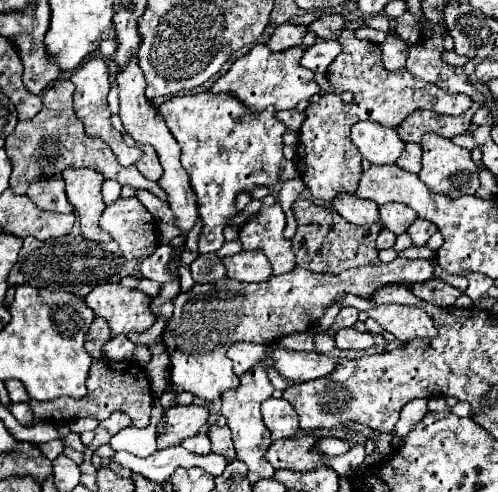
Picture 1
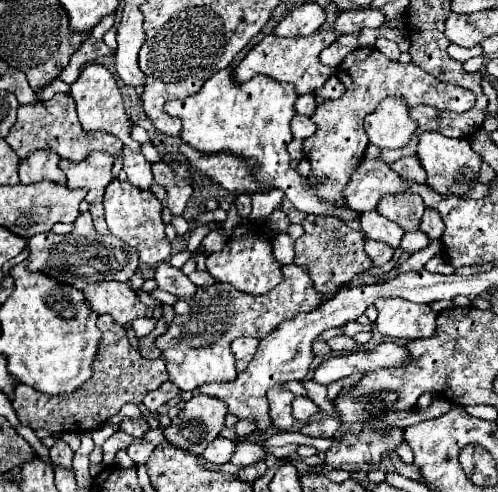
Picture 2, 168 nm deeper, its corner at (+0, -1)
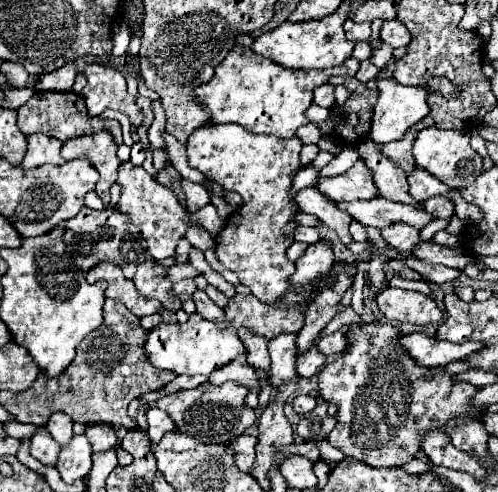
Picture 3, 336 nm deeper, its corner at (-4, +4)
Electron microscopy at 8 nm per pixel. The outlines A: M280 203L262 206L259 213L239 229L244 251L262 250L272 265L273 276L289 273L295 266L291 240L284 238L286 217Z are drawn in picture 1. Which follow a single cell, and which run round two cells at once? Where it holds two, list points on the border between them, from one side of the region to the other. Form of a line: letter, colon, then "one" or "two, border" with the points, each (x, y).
A: one

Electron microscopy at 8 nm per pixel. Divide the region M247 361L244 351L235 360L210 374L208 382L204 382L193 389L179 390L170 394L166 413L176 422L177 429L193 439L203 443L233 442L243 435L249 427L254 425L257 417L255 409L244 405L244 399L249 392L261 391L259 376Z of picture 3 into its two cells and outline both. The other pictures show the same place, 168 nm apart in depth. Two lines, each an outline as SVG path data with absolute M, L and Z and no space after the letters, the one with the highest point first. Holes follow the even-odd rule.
M244 351L235 360L229 361L228 364L219 369L215 369L215 372L210 374L208 382L211 385L222 385L228 381L232 381L233 384L243 385L248 389L248 392L261 391L261 382L259 376L254 371L255 368L250 366L247 361L247 352Z
M232 381L222 385L211 385L204 382L193 389L179 390L170 394L166 413L176 422L177 429L193 439L203 443L233 442L254 425L257 417L255 409L244 405L248 389L243 385L233 384Z

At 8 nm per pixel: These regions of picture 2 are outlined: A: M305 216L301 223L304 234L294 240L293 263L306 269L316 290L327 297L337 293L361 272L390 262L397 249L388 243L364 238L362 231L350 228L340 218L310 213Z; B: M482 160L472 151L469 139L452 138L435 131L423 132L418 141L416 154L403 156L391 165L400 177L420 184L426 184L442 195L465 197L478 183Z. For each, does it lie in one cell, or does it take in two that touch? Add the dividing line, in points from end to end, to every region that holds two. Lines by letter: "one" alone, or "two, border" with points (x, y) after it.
A: two, border (366, 238), (363, 250), (375, 266)
B: two, border (416, 153), (426, 174), (425, 183)

